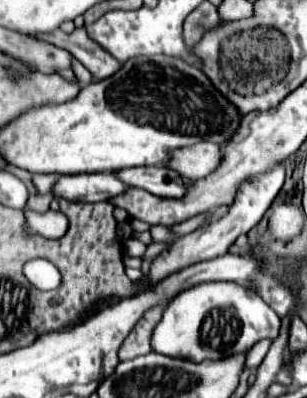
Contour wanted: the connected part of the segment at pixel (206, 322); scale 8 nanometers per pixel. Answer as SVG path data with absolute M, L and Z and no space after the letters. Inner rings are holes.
M205 282L177 294L165 308L163 318L153 330L151 348L171 358L185 358L191 362L219 360L237 352L247 352L263 338L275 340L281 318L263 298L235 282Z

